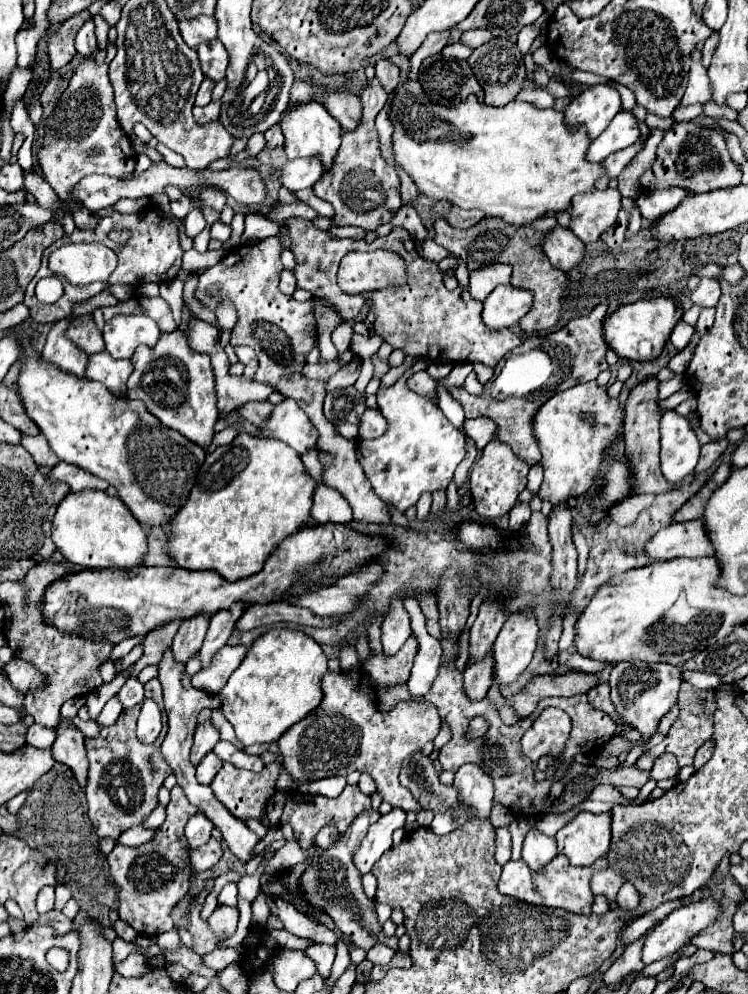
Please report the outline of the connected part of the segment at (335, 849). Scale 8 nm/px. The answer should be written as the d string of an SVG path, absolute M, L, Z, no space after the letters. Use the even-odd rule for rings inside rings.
M367 810L367 812L361 812L353 822L351 822L351 828L347 828L347 832L339 834L339 840L329 846L315 862L311 862L301 878L301 890L305 894L305 898L313 904L313 906L319 906L323 908L337 924L337 928L351 936L351 940L363 948L363 950L369 950L375 942L383 942L387 944L389 948L397 948L397 938L391 936L391 938L385 938L381 932L381 926L377 922L377 914L375 910L371 908L371 900L365 896L363 892L363 886L361 886L361 872L355 870L355 864L353 864L353 856L361 844L361 840L365 838L369 826L373 824L373 814Z

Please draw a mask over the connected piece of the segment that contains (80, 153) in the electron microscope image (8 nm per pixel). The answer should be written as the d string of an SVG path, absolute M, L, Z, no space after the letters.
M85 60L75 70L69 88L45 120L45 142L39 150L39 162L45 180L65 204L71 204L75 184L89 174L123 178L135 170L137 152L123 128L119 128L107 64L97 66L93 60Z

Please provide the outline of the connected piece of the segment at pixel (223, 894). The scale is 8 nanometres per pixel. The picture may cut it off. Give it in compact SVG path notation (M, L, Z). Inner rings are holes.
M230 882L226 884L218 895L219 904L227 904L237 907L238 903L238 888L237 884Z

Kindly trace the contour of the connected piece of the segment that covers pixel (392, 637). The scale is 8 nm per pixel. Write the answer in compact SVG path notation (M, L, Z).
M393 600L391 614L383 620L383 636L381 636L383 654L395 656L395 652L405 644L405 640L411 636L411 626L409 626L409 616L407 610L399 604L399 600Z

